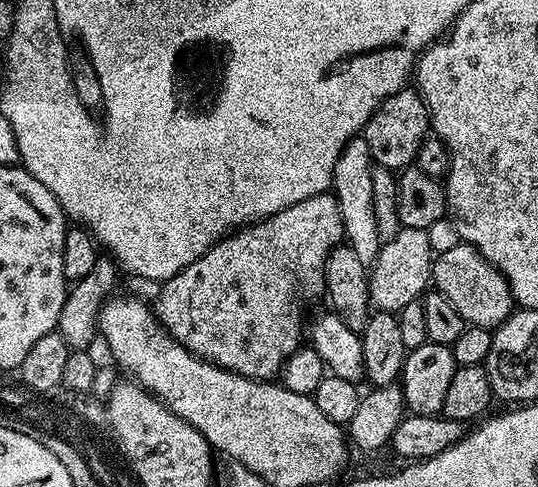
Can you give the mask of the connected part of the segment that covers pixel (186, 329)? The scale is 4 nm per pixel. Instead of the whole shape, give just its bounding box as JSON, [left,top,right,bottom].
[153,193,344,380]

